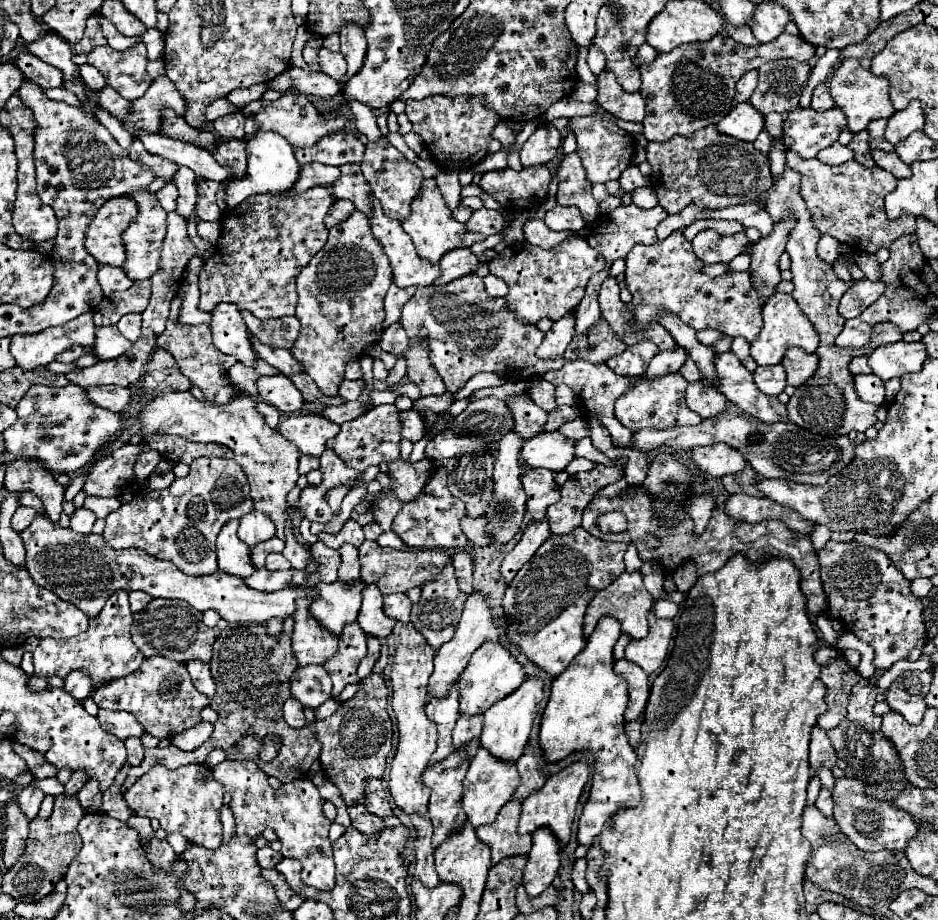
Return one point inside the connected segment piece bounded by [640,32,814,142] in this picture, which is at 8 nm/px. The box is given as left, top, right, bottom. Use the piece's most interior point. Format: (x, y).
(691, 87)

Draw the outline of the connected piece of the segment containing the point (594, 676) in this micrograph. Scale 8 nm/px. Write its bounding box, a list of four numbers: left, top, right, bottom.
[540,618,640,846]

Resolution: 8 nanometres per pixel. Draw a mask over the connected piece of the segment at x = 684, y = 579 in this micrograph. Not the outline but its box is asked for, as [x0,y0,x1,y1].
[672,562,696,592]

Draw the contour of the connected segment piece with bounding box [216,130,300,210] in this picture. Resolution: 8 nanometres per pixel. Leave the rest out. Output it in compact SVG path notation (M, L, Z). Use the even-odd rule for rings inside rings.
M256 132L246 138L246 152L248 152L248 174L244 180L238 182L224 182L220 184L220 190L216 194L216 204L220 210L236 208L244 198L254 194L286 194L290 186L294 186L300 164L294 158L294 148L274 132Z

